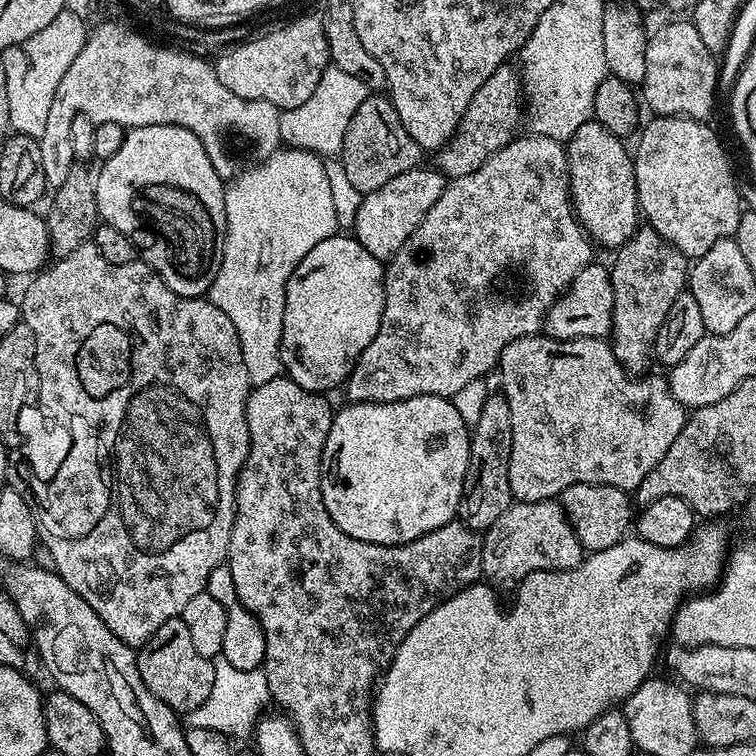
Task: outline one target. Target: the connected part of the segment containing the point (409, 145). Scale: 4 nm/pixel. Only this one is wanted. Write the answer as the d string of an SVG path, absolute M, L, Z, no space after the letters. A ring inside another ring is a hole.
M370 94L362 106L354 110L354 118L350 118L350 126L346 126L346 138L338 153L349 181L362 193L378 190L378 186L386 186L390 178L398 178L398 174L417 167L421 163L420 156L422 150L414 138L406 134L398 110L394 110L391 100L384 94Z

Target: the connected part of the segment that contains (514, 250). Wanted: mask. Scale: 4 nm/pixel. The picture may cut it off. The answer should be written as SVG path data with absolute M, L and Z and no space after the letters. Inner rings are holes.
M535 134L517 135L502 150L498 150L474 174L466 174L457 180L448 180L445 183L442 194L434 206L418 222L418 230L406 238L406 242L394 254L392 259L387 261L384 273L384 309L382 310L382 322L378 326L378 334L374 334L374 342L362 350L354 370L349 374L346 381L348 388L348 400L365 404L374 402L394 402L395 400L405 400L415 396L446 396L451 398L462 390L462 386L467 386L469 382L487 377L488 371L495 369L500 362L502 350L510 346L523 336L535 336L543 329L544 319L548 316L550 306L560 296L560 294L578 278L580 271L587 264L593 263L592 248L594 241L585 232L580 224L580 219L576 216L576 211L572 208L572 194L568 191L568 154L565 145L554 138L546 138Z

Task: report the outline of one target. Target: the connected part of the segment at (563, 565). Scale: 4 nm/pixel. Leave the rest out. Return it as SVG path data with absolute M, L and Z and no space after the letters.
M556 500L513 502L483 533L482 576L485 581L508 584L519 582L535 572L561 572L580 567L586 553Z

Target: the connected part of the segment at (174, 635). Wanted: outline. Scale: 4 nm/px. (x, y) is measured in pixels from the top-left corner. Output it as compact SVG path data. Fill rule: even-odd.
M182 618L162 622L162 626L158 626L158 630L154 630L152 637L139 645L136 652L138 674L142 678L146 690L150 690L150 694L154 694L154 698L158 698L166 706L170 706L177 714L197 709L209 697L214 683L212 663L212 660L202 658L202 654L198 654L194 642L190 638L190 629Z

